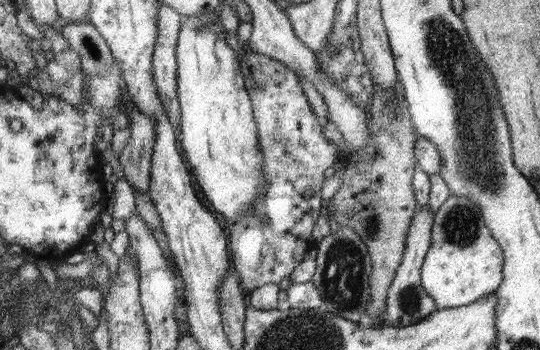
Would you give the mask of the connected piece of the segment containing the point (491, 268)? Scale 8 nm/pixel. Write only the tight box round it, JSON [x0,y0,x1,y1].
[421,194,503,307]

